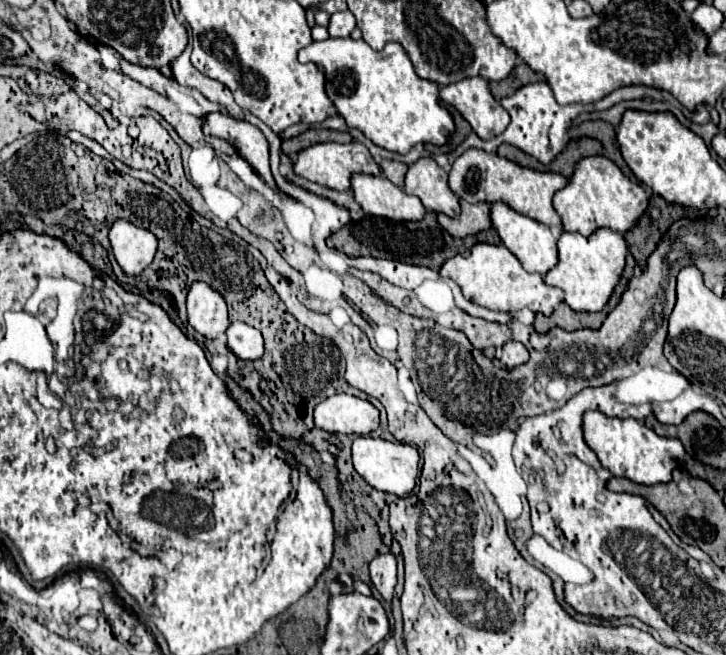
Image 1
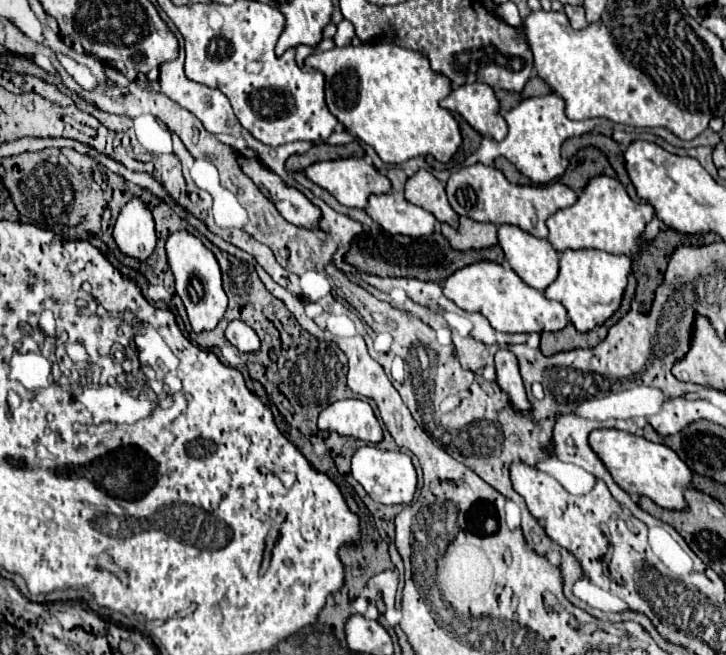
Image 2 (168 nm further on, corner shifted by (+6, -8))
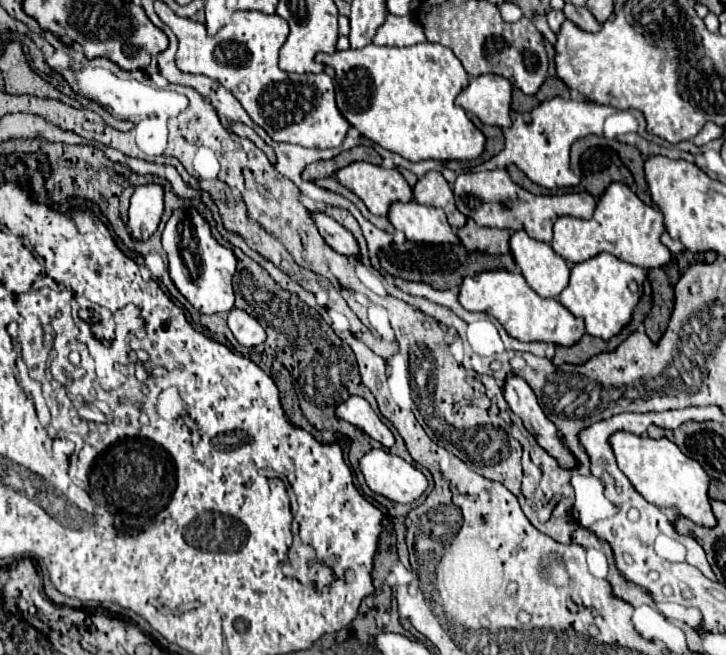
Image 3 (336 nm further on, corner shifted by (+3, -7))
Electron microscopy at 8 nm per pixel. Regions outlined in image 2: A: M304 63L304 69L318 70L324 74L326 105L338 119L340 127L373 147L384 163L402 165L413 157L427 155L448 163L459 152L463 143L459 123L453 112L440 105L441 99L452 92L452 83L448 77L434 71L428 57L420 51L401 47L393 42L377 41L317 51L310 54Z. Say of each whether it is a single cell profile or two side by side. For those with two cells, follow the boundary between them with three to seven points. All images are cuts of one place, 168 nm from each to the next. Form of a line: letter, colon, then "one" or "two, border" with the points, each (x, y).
A: one

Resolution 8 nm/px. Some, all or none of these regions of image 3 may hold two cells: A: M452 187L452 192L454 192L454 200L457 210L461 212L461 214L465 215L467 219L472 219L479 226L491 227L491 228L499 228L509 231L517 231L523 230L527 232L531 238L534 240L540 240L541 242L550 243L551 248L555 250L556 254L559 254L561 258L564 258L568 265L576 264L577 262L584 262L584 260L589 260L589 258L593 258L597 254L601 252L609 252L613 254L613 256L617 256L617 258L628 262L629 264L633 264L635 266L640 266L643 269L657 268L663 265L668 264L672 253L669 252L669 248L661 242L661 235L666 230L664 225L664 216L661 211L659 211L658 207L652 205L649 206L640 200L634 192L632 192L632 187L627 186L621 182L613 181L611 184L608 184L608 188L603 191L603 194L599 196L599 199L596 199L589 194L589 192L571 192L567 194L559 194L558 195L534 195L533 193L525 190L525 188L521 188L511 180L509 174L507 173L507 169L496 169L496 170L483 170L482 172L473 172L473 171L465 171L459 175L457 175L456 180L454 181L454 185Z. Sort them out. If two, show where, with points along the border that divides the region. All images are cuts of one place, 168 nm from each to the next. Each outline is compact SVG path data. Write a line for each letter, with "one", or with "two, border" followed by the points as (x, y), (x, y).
A: two, border (596, 199), (594, 209), (588, 218), (562, 215), (552, 225), (550, 242)

